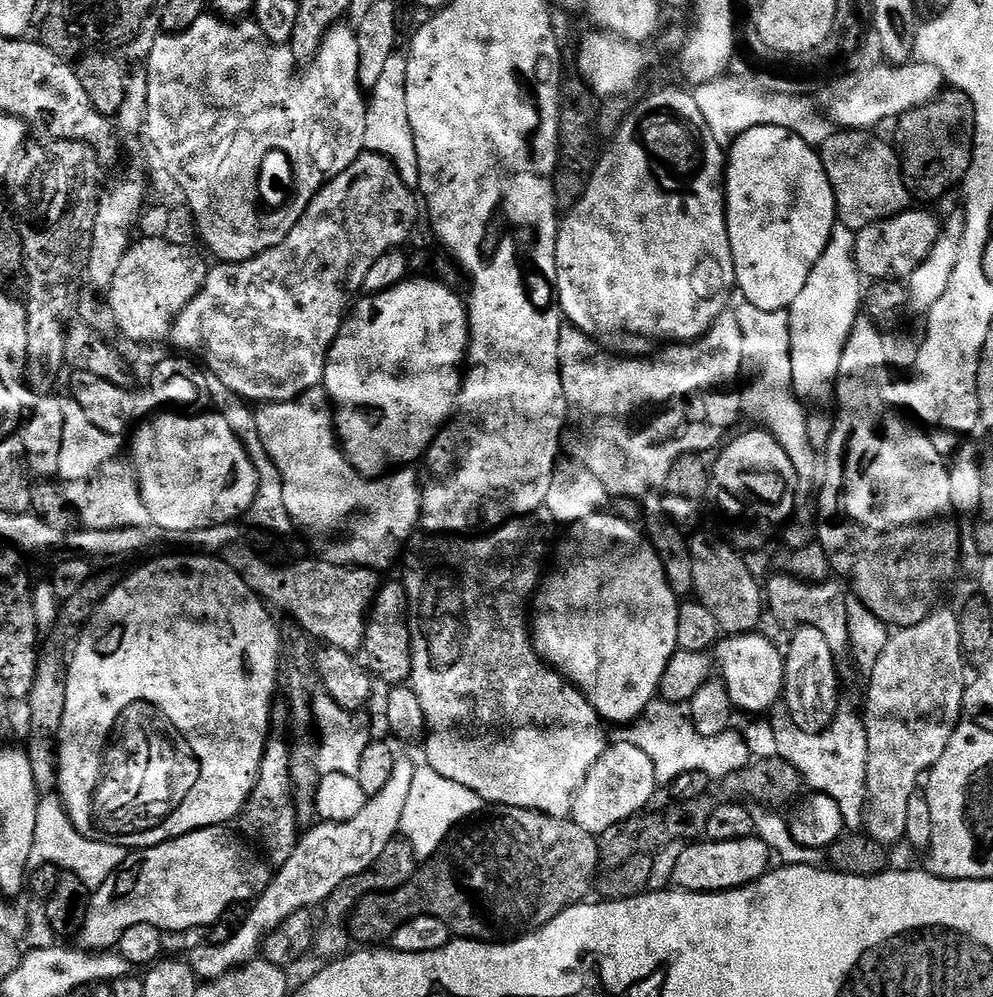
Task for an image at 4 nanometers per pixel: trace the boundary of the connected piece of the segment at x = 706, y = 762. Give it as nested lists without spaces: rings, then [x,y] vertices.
[[[683,718],[677,722],[673,728],[659,728],[656,724],[644,724],[645,722],[636,722],[631,726],[623,729],[623,743],[630,746],[636,746],[638,750],[642,750],[642,754],[646,754],[646,758],[650,758],[650,762],[654,762],[654,770],[656,771],[657,781],[661,785],[671,785],[673,780],[676,780],[682,774],[687,772],[704,772],[713,781],[723,781],[724,777],[741,772],[747,768],[750,761],[756,760],[774,760],[778,757],[778,740],[775,738],[775,730],[771,723],[764,721],[767,719],[760,718],[757,724],[752,724],[744,732],[744,740],[736,733],[736,730],[729,730],[718,734],[717,736],[700,736],[694,730],[691,719]]]

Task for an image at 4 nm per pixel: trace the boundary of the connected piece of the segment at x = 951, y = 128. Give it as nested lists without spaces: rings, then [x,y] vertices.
[[[945,90],[930,102],[899,117],[896,126],[895,143],[904,180],[917,201],[940,200],[955,184],[957,187],[963,181],[966,170],[970,170],[972,138],[976,135],[974,106],[967,94]]]

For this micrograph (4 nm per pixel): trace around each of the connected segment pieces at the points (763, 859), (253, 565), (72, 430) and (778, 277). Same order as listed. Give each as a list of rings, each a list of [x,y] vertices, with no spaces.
[[[753,834],[747,836],[745,840],[738,842],[692,842],[684,847],[682,854],[679,855],[678,864],[674,867],[672,874],[672,884],[677,889],[685,892],[731,892],[734,888],[743,888],[746,884],[753,884],[759,880],[765,872],[769,871],[774,857],[772,851],[762,842],[759,836]]]
[[[229,522],[189,532],[186,536],[189,546],[192,547],[189,549],[206,556],[215,556],[217,560],[230,566],[240,575],[242,582],[246,582],[246,586],[250,586],[250,590],[255,596],[259,596],[273,609],[281,608],[284,614],[307,630],[313,641],[349,654],[359,653],[364,646],[366,621],[370,615],[372,601],[378,595],[378,589],[382,583],[381,577],[376,577],[379,575],[371,568],[353,568],[346,564],[331,564],[323,558],[300,560],[297,564],[290,565],[289,568],[284,568],[285,566],[280,564],[269,564],[267,560],[256,555],[256,550],[252,547],[249,537],[238,525],[239,523]]]
[[[71,396],[62,399],[62,415],[65,427],[62,429],[62,454],[58,458],[58,477],[75,515],[80,515],[79,523],[94,530],[114,530],[115,528],[140,528],[149,523],[146,502],[142,502],[140,483],[126,455],[125,441],[98,429],[82,411],[82,406]]]
[[[773,124],[758,126],[754,130],[746,130],[736,140],[731,141],[726,152],[726,179],[724,181],[724,198],[728,210],[728,233],[730,234],[730,250],[736,267],[736,288],[744,295],[747,303],[758,306],[758,310],[778,310],[783,312],[791,309],[794,298],[802,294],[802,286],[806,286],[806,278],[810,278],[810,270],[822,258],[826,246],[830,242],[830,234],[835,230],[838,219],[834,190],[831,188],[830,178],[823,169],[820,153],[813,145],[804,141],[803,136],[797,136],[789,128],[779,128]]]

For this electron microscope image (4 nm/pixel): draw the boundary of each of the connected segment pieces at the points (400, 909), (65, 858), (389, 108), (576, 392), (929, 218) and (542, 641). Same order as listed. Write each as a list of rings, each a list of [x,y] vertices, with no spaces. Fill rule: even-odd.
[[[483,803],[476,805],[467,816],[462,816],[455,823],[449,825],[438,844],[432,852],[420,854],[412,837],[408,836],[404,828],[404,815],[401,814],[396,822],[396,828],[384,843],[384,848],[376,859],[370,864],[364,865],[358,872],[346,876],[328,892],[327,896],[321,896],[314,909],[316,931],[323,931],[329,922],[328,907],[331,907],[332,898],[336,892],[347,886],[352,888],[353,883],[362,882],[365,876],[373,872],[384,859],[384,853],[395,844],[403,844],[411,852],[412,870],[396,885],[389,888],[369,888],[367,892],[360,892],[353,897],[351,907],[340,916],[340,932],[345,938],[344,948],[341,956],[352,955],[361,951],[361,948],[376,948],[380,944],[376,940],[364,940],[364,936],[370,936],[368,930],[372,930],[370,924],[360,924],[360,934],[356,936],[356,916],[368,908],[368,904],[376,904],[376,900],[388,900],[392,896],[392,912],[396,912],[396,926],[400,929],[406,922],[414,918],[432,917],[446,924],[452,934],[459,939],[478,940],[481,943],[507,944],[528,937],[532,933],[547,932],[549,922],[558,918],[566,909],[575,904],[585,903],[589,899],[588,891],[593,891],[594,881],[597,879],[596,868],[601,867],[600,846],[597,837],[591,832],[582,830],[575,820],[571,818],[559,818],[557,816],[546,816],[543,812],[531,812],[528,808],[502,807],[497,805],[490,813],[485,810]]]
[[[56,794],[40,796],[38,826],[34,830],[34,844],[28,859],[28,867],[31,871],[36,872],[36,869],[42,867],[43,864],[57,864],[55,866],[57,869],[71,872],[73,877],[84,886],[99,886],[105,880],[111,879],[123,864],[126,855],[125,849],[113,844],[88,840],[87,837],[78,834],[76,827],[66,814],[64,803]]]
[[[394,54],[386,62],[386,70],[378,78],[378,83],[370,89],[367,97],[365,149],[379,156],[385,156],[398,170],[402,182],[415,189],[420,183],[418,170],[418,150],[414,150],[414,134],[410,130],[410,114],[406,114],[406,74],[408,57]]]
[[[732,310],[723,312],[708,333],[697,340],[676,342],[643,358],[615,355],[582,334],[582,330],[564,326],[558,338],[558,358],[564,397],[568,403],[567,423],[576,424],[577,428],[572,436],[571,455],[586,466],[586,470],[590,470],[613,497],[641,497],[651,489],[648,487],[655,476],[667,477],[670,466],[674,466],[682,454],[704,454],[707,448],[715,449],[721,443],[720,435],[735,422],[740,404],[742,408],[741,397],[740,400],[736,397],[736,383],[739,380],[741,383],[744,366],[742,326]]]
[[[912,206],[907,211],[898,213],[897,216],[876,221],[856,232],[854,258],[861,277],[869,281],[904,282],[914,274],[914,270],[918,270],[918,266],[922,266],[922,262],[928,257],[930,250],[934,250],[942,234],[942,220],[924,208],[927,207]]]
[[[608,514],[587,516],[579,526],[573,527],[569,531],[573,532],[569,534],[568,545],[565,546],[564,553],[560,556],[560,568],[554,569],[549,576],[547,573],[546,579],[541,583],[534,597],[534,611],[530,616],[530,635],[532,647],[536,649],[536,653],[588,699],[590,706],[594,706],[601,721],[607,722],[609,725],[612,723],[628,726],[639,721],[643,717],[640,715],[651,706],[652,699],[657,699],[660,683],[666,674],[666,666],[678,651],[676,643],[678,642],[678,614],[681,601],[675,590],[668,584],[662,562],[652,549],[651,543],[646,539],[645,533],[641,529],[640,533],[630,521],[623,520],[620,516],[604,515]]]

